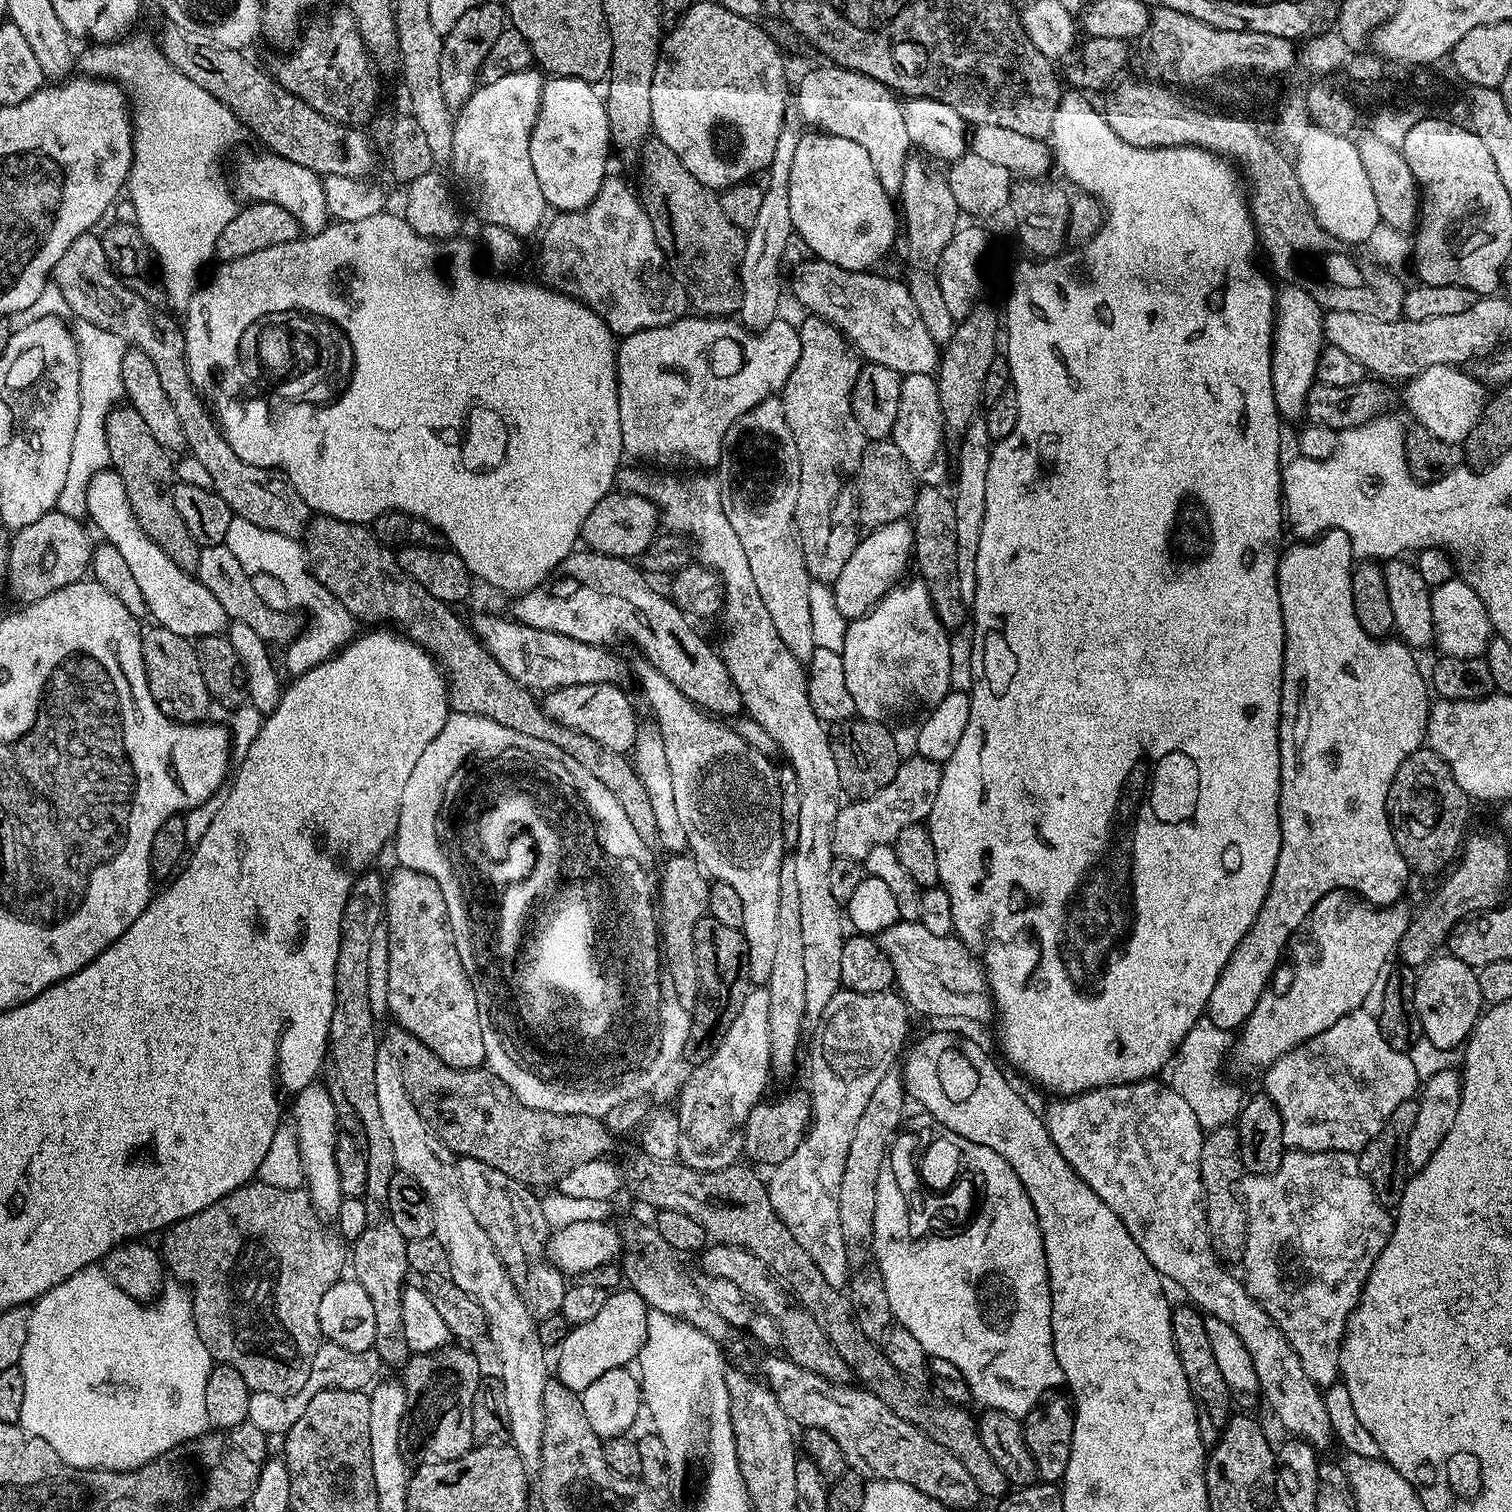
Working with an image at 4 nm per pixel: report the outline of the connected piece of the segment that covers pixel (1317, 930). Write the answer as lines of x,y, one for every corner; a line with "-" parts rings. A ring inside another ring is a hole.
1348,890
1326,893
1313,906
1311,917
1293,935
1286,955
1277,964
1268,987
1239,1029
1240,1037
1237,1040
1235,1037
1234,1040
1237,1064
1248,1072
1259,1073
1266,1070
1290,1050
1322,1034
1322,1030
1330,1030
1330,1026
1334,1026
1338,1018
1363,1009
1367,1005
1374,982
1385,971
1384,963
1391,956
1393,959
1394,953
1399,949
1400,939
1408,929
1410,912
1402,905
1403,903
1397,902
1391,906
1373,906

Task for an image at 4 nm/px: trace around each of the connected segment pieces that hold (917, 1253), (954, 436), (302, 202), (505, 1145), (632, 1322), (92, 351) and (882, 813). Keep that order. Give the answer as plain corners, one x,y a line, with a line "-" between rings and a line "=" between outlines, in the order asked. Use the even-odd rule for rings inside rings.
928,1118
928,1119
925,1119
925,1121
926,1121
926,1122
925,1122
925,1124
924,1124
924,1125
922,1125
922,1126
921,1126
921,1128
916,1128
916,1129
914,1129
914,1130
913,1130
913,1132
904,1132
904,1131
901,1131
901,1132
900,1132
900,1133
899,1133
899,1135
897,1135
897,1136
896,1136
896,1137
895,1137
895,1140
894,1140
894,1143
893,1143
893,1144
892,1144
892,1145
891,1145
891,1148
890,1148
890,1155
889,1155
889,1156
888,1156
888,1157
887,1157
887,1160
886,1160
886,1163
884,1163
884,1165
883,1165
883,1166
882,1166
882,1170
881,1170
881,1171
880,1171
880,1173
879,1173
879,1174
878,1174
878,1182
877,1182
877,1183
876,1183
876,1205
875,1205
875,1206
874,1206
874,1234
873,1234
873,1235
872,1235
872,1250
873,1250
873,1253
874,1253
874,1260
877,1260
877,1262
878,1262
878,1263
880,1263
880,1269
878,1269
878,1275
879,1275
879,1276
880,1276
880,1278
881,1278
881,1281
882,1281
882,1282
883,1282
883,1283
884,1283
884,1286
885,1286
885,1290
886,1290
886,1296
887,1296
887,1298
888,1298
888,1299
889,1299
889,1302
890,1302
890,1310
891,1310
891,1311
892,1311
892,1319
893,1319
893,1321
895,1321
895,1323
896,1323
896,1324
897,1324
897,1325
900,1325
900,1326
902,1326
902,1327
903,1327
903,1328
905,1328
905,1329
906,1329
906,1330
910,1330
910,1334
914,1334
914,1338
918,1338
918,1342
919,1342
919,1343
920,1343
920,1345
922,1345
922,1346
923,1346
923,1348
924,1348
924,1351
925,1351
925,1352
927,1352
927,1353
928,1353
928,1355
929,1355
929,1357
933,1357
933,1356
941,1356
941,1357
942,1357
942,1358
946,1358
946,1362
954,1362
954,1366
958,1366
958,1370
962,1370
962,1378
966,1378
966,1386
970,1386
970,1390
971,1390
971,1391
972,1391
972,1400
973,1400
973,1401
975,1401
975,1403
977,1403
977,1402
978,1402
978,1403
980,1403
980,1404
984,1404
984,1405
980,1405
980,1406
983,1406
983,1407
984,1407
984,1408
985,1408
985,1409
989,1409
989,1408
993,1408
993,1409
994,1409
994,1410
998,1410
998,1411
999,1411
999,1412
1005,1412
1005,1413
1006,1413
1006,1414
1010,1414
1010,1415
1011,1415
1011,1416
1015,1416
1015,1417
1017,1417
1017,1418
1023,1418
1023,1416
1024,1416
1024,1415
1026,1415
1026,1413
1028,1413
1028,1412
1029,1412
1029,1410
1030,1410
1030,1409
1032,1409
1032,1408
1034,1408
1034,1407
1036,1407
1036,1405
1037,1405
1037,1404
1039,1404
1039,1403
1041,1403
1041,1401
1043,1401
1043,1400
1044,1400
1044,1399
1045,1399
1045,1396
1046,1396
1046,1394
1048,1394
1048,1393
1051,1393
1051,1392
1052,1392
1052,1391
1053,1391
1053,1390
1056,1390
1056,1389
1052,1389
1052,1390
1051,1390
1051,1388
1056,1388
1056,1387
1058,1387
1058,1386
1059,1386
1059,1384
1060,1384
1060,1387
1061,1387
1061,1385
1063,1385
1063,1384
1064,1384
1064,1383
1065,1383
1065,1379
1064,1379
1064,1375
1063,1375
1063,1374
1062,1374
1062,1370
1061,1370
1061,1369
1060,1369
1060,1367
1059,1367
1059,1366
1058,1366
1058,1358
1054,1358
1054,1338
1053,1338
1053,1337
1052,1337
1052,1327
1051,1327
1051,1326
1050,1326
1050,1306
1051,1306
1051,1305
1052,1305
1052,1299
1051,1299
1051,1298
1050,1298
1050,1286
1049,1286
1049,1285
1048,1285
1048,1267
1047,1267
1047,1266
1046,1266
1046,1254
1045,1254
1045,1253
1044,1253
1044,1243
1043,1243
1043,1242
1042,1242
1042,1234
1041,1234
1041,1233
1040,1233
1040,1227
1039,1227
1039,1226
1038,1226
1038,1218
1037,1218
1037,1217
1036,1217
1036,1215
1035,1215
1035,1214
1034,1214
1034,1206
1033,1206
1033,1205
1032,1205
1032,1203
1031,1203
1031,1202
1030,1202
1030,1198
1029,1198
1029,1197
1028,1197
1028,1195
1027,1195
1027,1194
1026,1194
1026,1190
1025,1190
1025,1189
1024,1189
1024,1187
1023,1187
1023,1186
1022,1186
1022,1182
1021,1182
1021,1181
1020,1181
1020,1179
1019,1179
1019,1178
1018,1178
1018,1174
1014,1174
1014,1170
1013,1170
1013,1169
1012,1169
1012,1168
1011,1168
1011,1166
1010,1166
1010,1165
1008,1165
1008,1163
1007,1163
1007,1162
1006,1162
1006,1158
1002,1158
1002,1157
1001,1157
1001,1156
999,1156
999,1155
998,1155
998,1154
994,1154
994,1150
990,1150
990,1146
978,1146
978,1142
970,1142
970,1141
969,1141
969,1140
967,1140
967,1139
966,1139
966,1138
962,1138
962,1137
961,1137
961,1136
959,1136
959,1135
958,1135
958,1134
954,1134
954,1133
953,1133
953,1132
951,1132
951,1131
950,1131
950,1130
946,1130
946,1129
945,1129
945,1128
943,1128
943,1127
941,1127
941,1125
940,1125
940,1124
939,1124
939,1122
937,1122
937,1121
936,1121
936,1120
934,1120
934,1119
931,1119
931,1118
=
977,303
971,314
953,327
950,342
943,345
938,371
935,373
938,402
942,402
944,435
953,442
960,440
968,423
977,415
982,404
980,391
986,378
986,370
990,370
990,362
994,362
998,354
996,331
1001,331
1002,324
998,319
998,312
996,316
995,310
984,303
=
267,150
259,151
246,152
237,158
236,173
230,176
235,195
244,202
274,202
282,210
290,210
305,233
324,231
330,223
330,213
320,175
306,170
306,166
298,166
298,162
274,156
=
392,1026
385,1036
383,1033
382,1044
390,1050
394,1062
398,1062
402,1082
406,1082
406,1094
410,1094
421,1118
432,1127
436,1137
457,1157
469,1156
471,1160
486,1162
486,1166
494,1166
494,1170
502,1170
502,1174
514,1178
520,1184
529,1185
536,1190
544,1190
549,1186
559,1185
562,1177
570,1174
574,1166
582,1166
582,1162
601,1159
612,1148
614,1136
604,1125
603,1119
582,1114
558,1114
531,1109
530,1106
523,1105
506,1082
487,1067
450,1066
442,1062
442,1058
438,1058
438,1054
434,1054
430,1046
414,1038
414,1034
410,1034
402,1027
=
616,1290
606,1298
606,1306
602,1306
602,1310
598,1310
595,1318
590,1318
590,1322
582,1322
581,1324
569,1327
566,1338
560,1343
558,1355
560,1357
554,1360
554,1376
562,1385
566,1386
571,1392
581,1394
586,1390
592,1382
597,1381
607,1371
615,1368
624,1368
631,1365
632,1360
635,1361
639,1357
644,1339
646,1338
646,1318
650,1309
645,1304
639,1294
631,1290
=
81,321
74,328
79,346
79,416
71,451
70,469
59,495
57,511
81,519
87,515
87,488
94,474
109,467
109,447
106,446
105,420
123,399
122,360
128,349
118,334
101,330
92,323
=
912,754
912,757
901,759
898,766
898,774
887,786
882,786
878,794
874,794
865,800
854,800
845,803
838,810
838,818
834,822
834,834
832,835
832,855
842,858
854,858
863,862
870,852
883,844
891,845
901,830
906,826
914,826
927,821
930,810
934,806
934,798
938,798
938,786
942,782
942,768
935,760
928,760
919,754

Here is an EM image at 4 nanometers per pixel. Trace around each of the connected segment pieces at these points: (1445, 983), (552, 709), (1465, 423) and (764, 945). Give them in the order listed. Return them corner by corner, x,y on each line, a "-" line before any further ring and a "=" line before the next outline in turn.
1437,954
1419,969
1414,986
1414,1006
1418,1006
1422,1035
1434,1046
1458,1047
1472,1035
1472,1028
1485,1007
1476,974
1477,969
1451,954
=
579,684
554,688
543,693
542,707
554,722
587,734
589,738
594,738
594,742
602,742
602,746
607,746
611,751
628,754
636,743
638,719
631,698
622,689
620,684
=
1450,364
1430,366
1430,370
1422,370
1403,385
1404,404
1415,423
1426,426
1431,432
1439,432
1451,444
1460,444
1484,413
1485,385
1477,380
=
636,658
633,664
630,664
630,672
636,675
636,680
640,683
640,688
644,691
644,700
648,703
648,708
653,712
654,723
660,729
662,742
666,750
666,766
670,766
670,782
674,786
674,806
678,806
678,819
682,822
682,830
686,830
688,839
688,848
691,855
700,861
700,867
712,880
721,880
729,886
734,886
734,890
739,894
742,901
742,926
740,931
744,934
744,941
748,947
748,965
750,966
750,978
753,985
767,985
770,978
770,969
774,967
774,954
776,953
776,944
778,943
778,886
780,885
780,871
786,859
786,849
784,839
782,838
782,818
780,817
780,777
778,775
777,765
768,761
769,757
765,753
758,751
754,746
746,743
740,737
739,731
735,727
727,728
727,723
719,719
710,718
709,713
699,709
691,704
683,694
670,682
670,678
662,675
650,661
643,658

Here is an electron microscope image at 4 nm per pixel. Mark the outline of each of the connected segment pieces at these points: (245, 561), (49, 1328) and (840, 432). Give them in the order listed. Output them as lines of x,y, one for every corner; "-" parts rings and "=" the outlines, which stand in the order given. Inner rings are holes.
233,515
230,530
226,530
226,538
223,543
230,550
230,554
234,554
234,558
238,558
242,570
246,570
249,576
270,574
270,578
278,578
278,582
282,582
282,586
286,589
289,605
293,609
301,608
312,619
309,624
303,625
299,635
285,647
289,648
284,652
282,668
285,673
289,672
289,677
295,678
306,674
306,670
314,670
314,666
332,659
344,645
350,643
357,635
358,621
356,617
350,614
350,610
346,610
346,606
342,606
342,602
338,602
338,598
334,598
334,594
330,594
330,590
326,590
326,586
322,586
322,582
318,582
318,578
314,578
314,574
308,568
308,557
299,539
283,536
274,530
266,530
262,526
254,526
254,522
246,522
241,516
=
93,1266
78,1270
73,1276
66,1278
66,1282
54,1286
31,1305
31,1310
30,1330
26,1330
26,1346
18,1365
26,1382
26,1398
22,1398
19,1425
31,1436
50,1442
62,1462
72,1468
95,1468
102,1465
106,1472
132,1472
143,1464
160,1459
170,1449
196,1440
209,1431
210,1425
206,1418
206,1378
210,1378
214,1361
210,1350
206,1350
206,1342
202,1342
198,1334
198,1326
194,1326
192,1298
187,1288
176,1282
168,1282
161,1288
155,1300
141,1302
118,1290
118,1286
114,1286
112,1279
104,1273
103,1267
=
811,314
804,318
798,324
798,362
790,370
782,399
800,459
796,529
806,570
813,581
831,585
842,574
842,566
846,566
858,543
854,477
862,462
866,438
854,418
852,391
862,360
851,341
830,321

